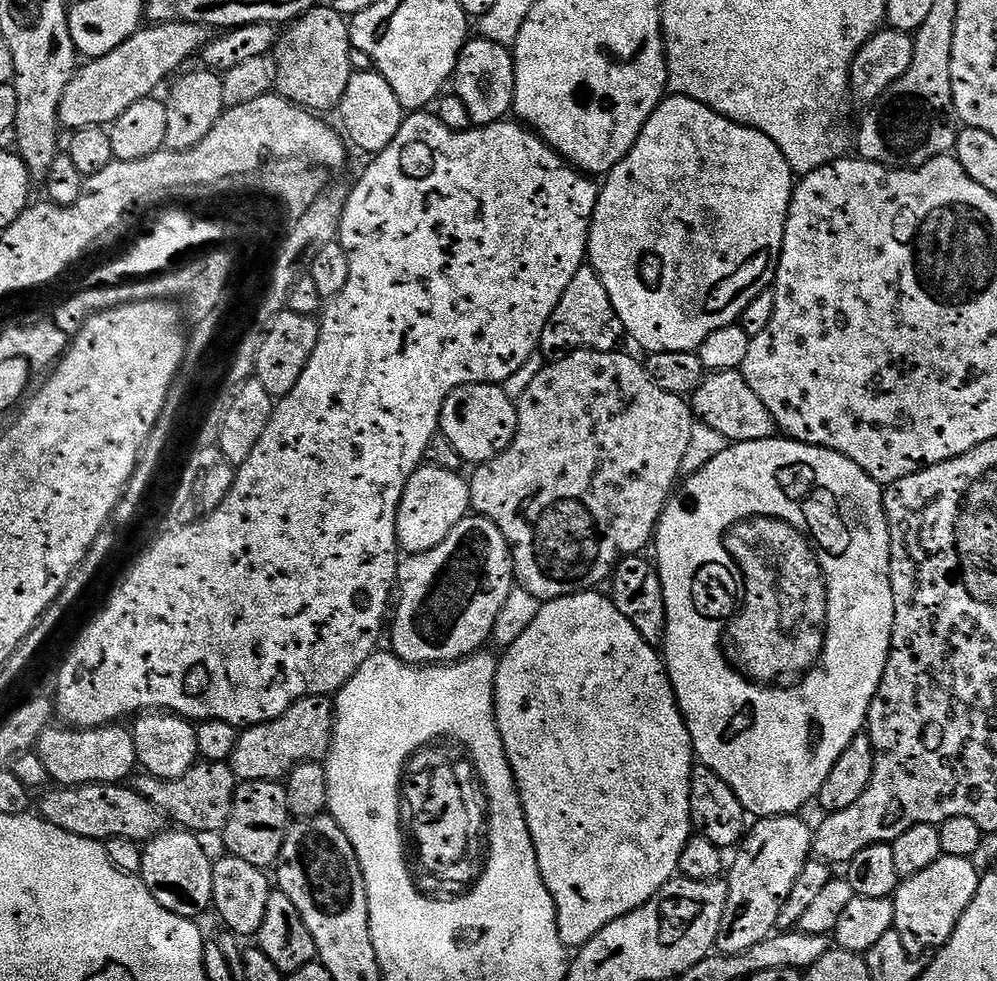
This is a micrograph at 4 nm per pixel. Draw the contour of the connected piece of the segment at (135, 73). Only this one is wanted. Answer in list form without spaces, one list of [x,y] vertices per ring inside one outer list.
[[[175,20],[169,24],[158,24],[155,26],[141,27],[126,42],[122,42],[122,46],[118,46],[114,50],[110,50],[110,54],[106,54],[97,60],[88,60],[84,65],[77,67],[71,82],[66,86],[66,90],[60,99],[58,106],[58,114],[56,119],[61,129],[75,130],[77,128],[98,128],[101,126],[110,126],[122,114],[126,114],[126,110],[130,110],[130,106],[134,106],[134,102],[139,100],[147,100],[153,95],[152,92],[171,72],[179,73],[184,67],[183,64],[194,57],[208,44],[210,40],[210,32],[203,24],[191,24],[185,20]]]

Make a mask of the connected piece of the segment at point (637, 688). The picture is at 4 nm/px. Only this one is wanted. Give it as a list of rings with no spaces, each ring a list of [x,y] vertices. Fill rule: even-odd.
[[[600,590],[575,592],[573,596],[563,596],[557,600],[545,600],[539,605],[537,616],[526,626],[526,630],[514,643],[503,649],[496,665],[496,725],[506,750],[506,758],[516,775],[516,785],[520,791],[522,810],[526,814],[526,826],[530,826],[530,838],[538,854],[538,870],[550,898],[554,898],[558,934],[565,948],[579,950],[594,938],[610,922],[630,914],[647,900],[652,900],[662,886],[671,882],[680,871],[682,850],[692,835],[692,815],[690,814],[690,782],[694,767],[694,753],[690,730],[676,701],[668,669],[661,653],[634,630],[634,626],[614,606],[614,602]]]

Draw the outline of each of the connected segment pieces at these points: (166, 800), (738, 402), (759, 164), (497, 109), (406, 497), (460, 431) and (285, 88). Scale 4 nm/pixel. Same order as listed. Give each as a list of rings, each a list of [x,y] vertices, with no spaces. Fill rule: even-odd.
[[[222,761],[198,762],[182,778],[163,780],[157,776],[140,774],[135,777],[134,787],[142,798],[163,812],[173,825],[181,829],[205,834],[204,832],[223,833],[226,825],[230,822],[230,814],[234,806],[238,781],[232,773],[231,763]]]
[[[740,370],[705,375],[700,387],[690,397],[690,407],[699,423],[710,426],[710,430],[718,430],[718,434],[734,444],[770,440],[778,432],[770,410],[766,410],[766,406],[762,406],[762,398],[750,390],[743,371]]]
[[[672,94],[661,100],[660,105],[642,126],[640,136],[626,154],[626,158],[622,158],[622,162],[618,162],[618,166],[614,166],[603,181],[592,223],[588,225],[586,256],[590,267],[600,275],[602,286],[606,286],[606,294],[610,294],[610,302],[622,322],[624,331],[629,337],[632,335],[633,342],[641,344],[648,354],[696,352],[710,334],[722,330],[723,327],[735,325],[743,311],[750,306],[750,302],[768,290],[773,283],[774,269],[784,245],[786,218],[792,201],[793,187],[794,173],[790,170],[786,158],[782,158],[782,150],[778,150],[778,146],[774,146],[774,142],[770,142],[766,134],[727,120],[722,114],[702,106],[702,102],[694,102],[694,98]]]
[[[472,38],[465,44],[450,84],[456,87],[455,99],[462,102],[473,125],[496,124],[512,112],[515,69],[511,51],[505,45],[483,38]]]
[[[421,466],[410,477],[396,511],[396,542],[405,553],[415,554],[434,550],[458,522],[469,515],[472,499],[469,481],[460,472],[451,472],[431,466]]]
[[[470,383],[456,387],[447,396],[440,412],[439,431],[458,450],[461,461],[479,466],[504,452],[513,440],[517,428],[516,406],[504,390],[497,384]]]
[[[317,6],[297,16],[279,33],[274,45],[275,91],[284,100],[313,114],[328,114],[339,105],[354,73],[354,49],[348,33],[349,21],[331,6]]]

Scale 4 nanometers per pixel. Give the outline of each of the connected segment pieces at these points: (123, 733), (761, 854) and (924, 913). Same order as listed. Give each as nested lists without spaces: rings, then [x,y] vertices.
[[[119,723],[105,724],[103,728],[49,726],[41,733],[34,752],[57,785],[124,784],[127,776],[137,771],[138,761],[131,731],[120,727],[124,726]]]
[[[799,815],[770,816],[760,818],[747,829],[742,843],[735,849],[736,857],[730,860],[726,872],[728,897],[722,914],[722,926],[718,926],[715,951],[733,956],[750,946],[758,946],[767,936],[777,931],[776,923],[782,906],[798,882],[798,874],[813,855],[813,829],[808,828]]]
[[[943,855],[934,866],[926,866],[922,874],[901,879],[891,897],[896,923],[894,930],[912,956],[935,953],[948,943],[962,914],[966,914],[970,902],[974,902],[974,894],[978,894],[981,875],[981,869],[974,866],[971,858]]]

